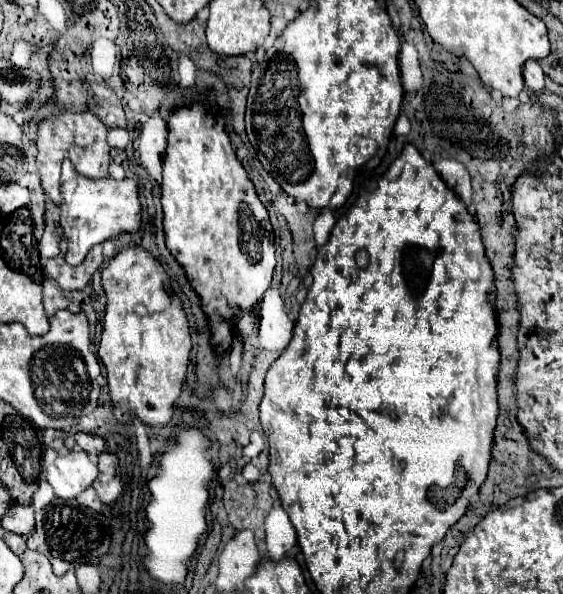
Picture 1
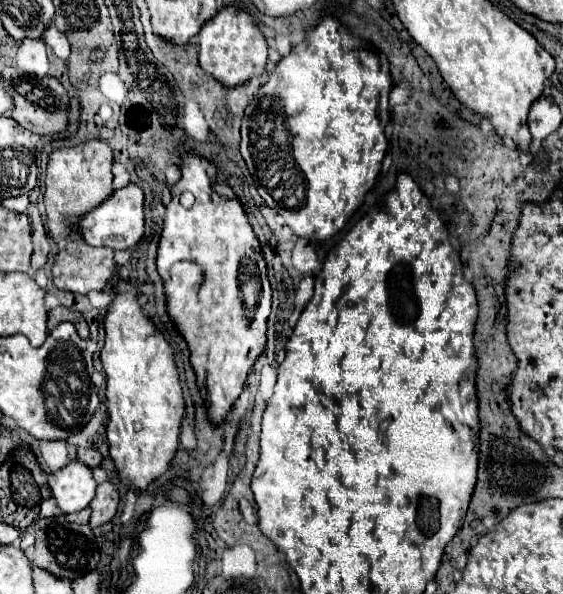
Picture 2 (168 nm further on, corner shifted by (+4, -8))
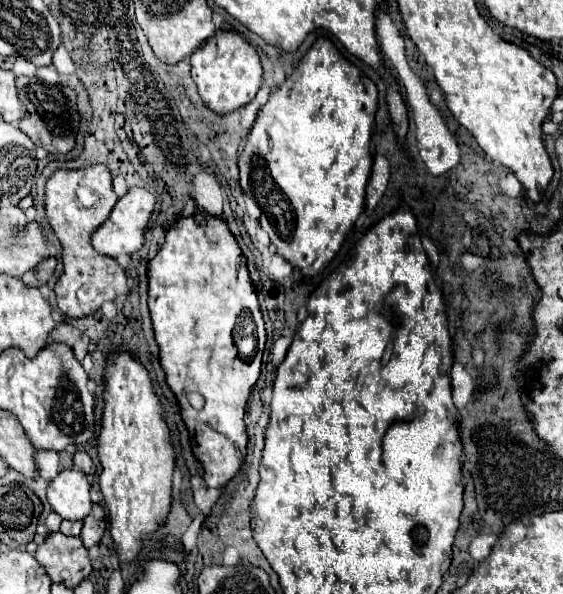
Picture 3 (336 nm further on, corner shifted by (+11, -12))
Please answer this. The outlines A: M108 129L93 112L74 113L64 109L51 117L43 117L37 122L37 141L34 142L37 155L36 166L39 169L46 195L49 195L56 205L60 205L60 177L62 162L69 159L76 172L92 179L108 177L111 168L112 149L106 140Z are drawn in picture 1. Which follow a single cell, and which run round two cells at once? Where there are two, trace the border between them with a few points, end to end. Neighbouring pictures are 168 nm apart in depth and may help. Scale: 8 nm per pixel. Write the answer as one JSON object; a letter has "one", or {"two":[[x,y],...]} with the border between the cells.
{"A":"one"}

